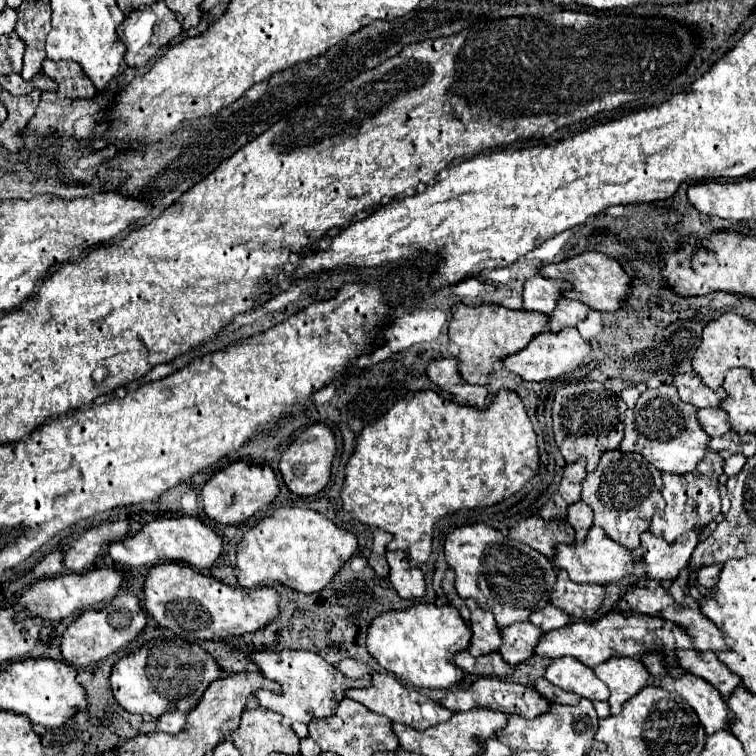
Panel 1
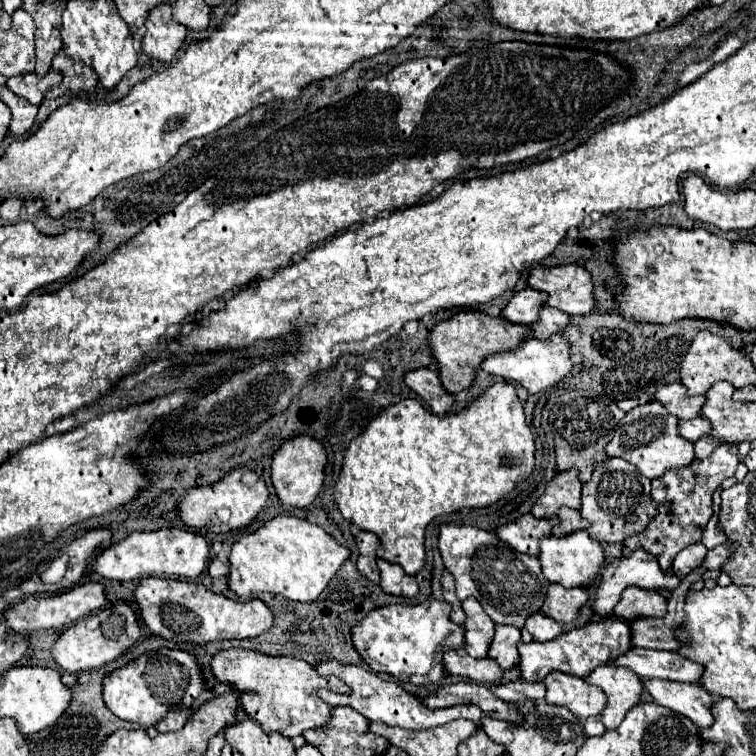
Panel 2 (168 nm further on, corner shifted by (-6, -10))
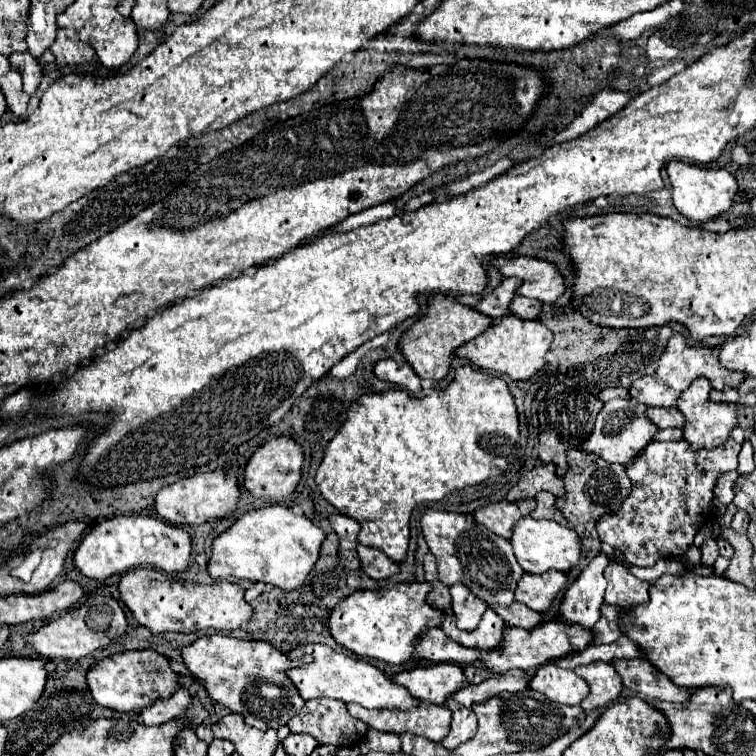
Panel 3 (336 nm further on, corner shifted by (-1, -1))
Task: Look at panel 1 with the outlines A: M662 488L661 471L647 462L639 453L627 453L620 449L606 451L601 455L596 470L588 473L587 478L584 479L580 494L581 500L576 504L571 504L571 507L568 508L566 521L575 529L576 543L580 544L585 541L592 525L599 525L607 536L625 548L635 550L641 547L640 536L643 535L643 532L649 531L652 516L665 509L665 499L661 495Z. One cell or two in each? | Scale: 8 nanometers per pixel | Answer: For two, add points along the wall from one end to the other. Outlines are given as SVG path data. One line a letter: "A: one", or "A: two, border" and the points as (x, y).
A: two, border (581, 501), (593, 513), (592, 521), (594, 524)

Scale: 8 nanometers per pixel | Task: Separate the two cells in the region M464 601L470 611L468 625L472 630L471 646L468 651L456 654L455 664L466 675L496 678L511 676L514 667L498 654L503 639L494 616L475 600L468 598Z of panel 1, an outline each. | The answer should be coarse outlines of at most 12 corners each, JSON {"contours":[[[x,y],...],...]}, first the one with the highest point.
{"contours":[[[475,600],[464,601],[475,658],[498,652],[503,639],[494,616]],[[468,651],[454,662],[466,675],[505,678],[514,667],[498,652],[480,658]]]}

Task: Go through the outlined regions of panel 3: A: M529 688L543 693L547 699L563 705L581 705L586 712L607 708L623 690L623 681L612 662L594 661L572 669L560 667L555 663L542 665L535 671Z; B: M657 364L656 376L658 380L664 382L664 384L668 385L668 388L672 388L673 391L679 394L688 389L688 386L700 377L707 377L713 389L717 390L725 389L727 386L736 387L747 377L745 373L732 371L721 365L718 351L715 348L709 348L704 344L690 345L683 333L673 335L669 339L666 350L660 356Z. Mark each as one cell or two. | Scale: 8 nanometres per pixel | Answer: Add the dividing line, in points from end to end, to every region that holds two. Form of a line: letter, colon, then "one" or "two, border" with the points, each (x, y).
A: two, border (572, 670), (587, 684), (589, 689), (589, 693), (581, 704)
B: one

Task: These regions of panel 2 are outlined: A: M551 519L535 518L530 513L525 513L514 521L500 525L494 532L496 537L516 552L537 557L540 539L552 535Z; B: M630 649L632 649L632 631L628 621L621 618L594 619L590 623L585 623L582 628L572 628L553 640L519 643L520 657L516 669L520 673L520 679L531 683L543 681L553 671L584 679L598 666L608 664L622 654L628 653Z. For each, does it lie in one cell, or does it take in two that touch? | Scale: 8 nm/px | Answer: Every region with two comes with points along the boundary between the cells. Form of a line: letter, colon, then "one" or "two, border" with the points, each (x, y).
A: one
B: one

